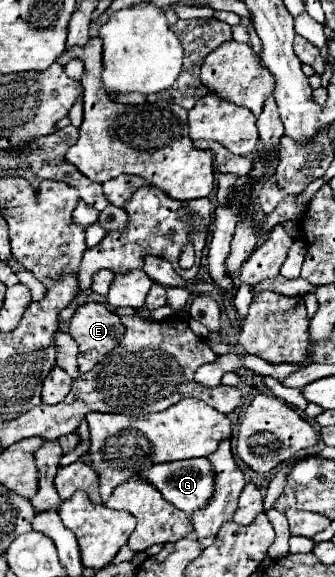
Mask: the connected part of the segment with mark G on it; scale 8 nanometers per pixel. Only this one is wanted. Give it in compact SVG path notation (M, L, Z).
M190 458L190 460L178 460L178 462L164 462L154 464L148 470L138 474L142 480L156 486L156 490L178 510L184 510L186 514L192 514L198 508L204 508L208 504L208 498L214 490L214 478L212 478L212 466L208 458Z

